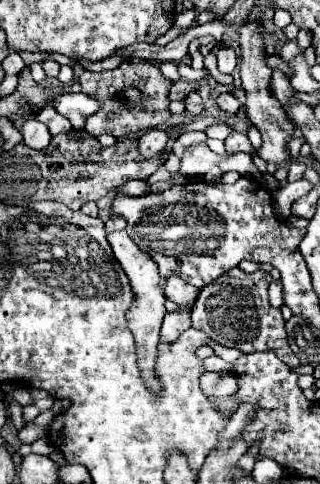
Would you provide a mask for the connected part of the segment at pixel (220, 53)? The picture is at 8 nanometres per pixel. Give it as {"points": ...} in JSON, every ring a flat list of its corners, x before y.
{"points":[[233,48,217,50,217,64,223,74,233,74,237,68,237,54,233,52]]}

